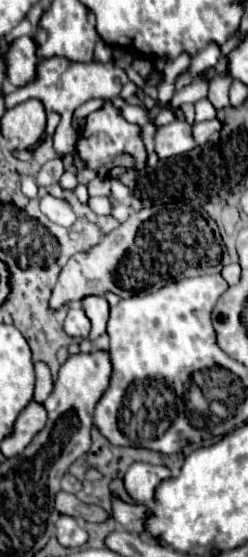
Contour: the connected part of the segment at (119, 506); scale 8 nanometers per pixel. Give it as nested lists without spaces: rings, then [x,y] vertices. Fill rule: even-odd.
[[[111,494],[111,504],[113,504],[113,518],[121,522],[127,530],[133,530],[141,534],[141,518],[145,518],[145,510],[149,510],[147,504],[127,504],[119,496]]]

